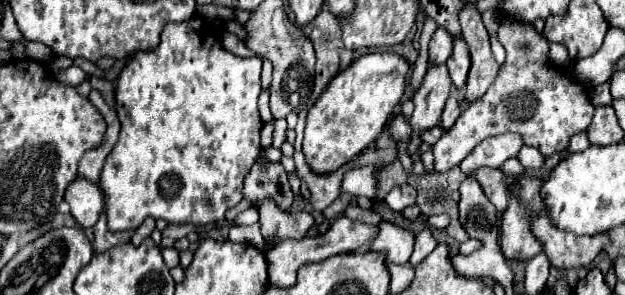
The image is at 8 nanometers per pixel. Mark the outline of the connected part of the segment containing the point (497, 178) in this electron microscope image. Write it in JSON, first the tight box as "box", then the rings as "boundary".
{"box":[471,168,507,212],"boundary":[[[483,168],[471,172],[471,178],[479,180],[485,196],[489,196],[489,202],[497,208],[497,212],[503,212],[507,206],[507,184],[505,184],[505,176],[499,168]]]}

